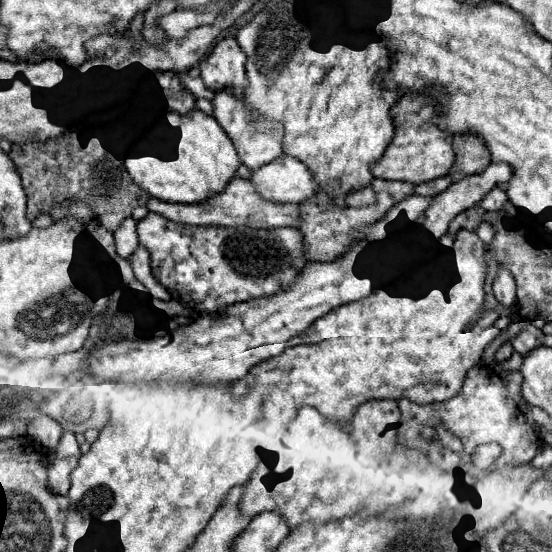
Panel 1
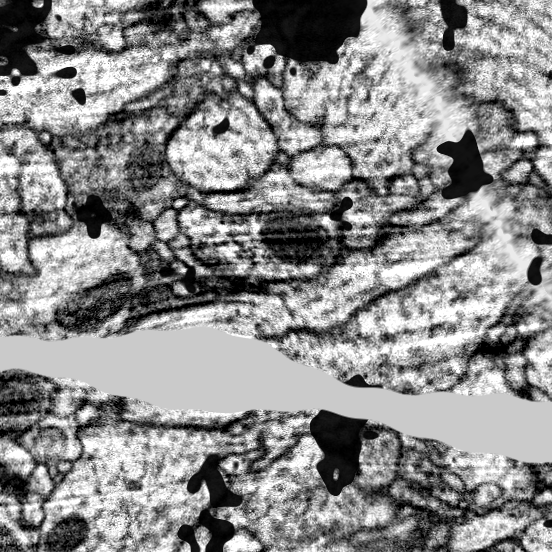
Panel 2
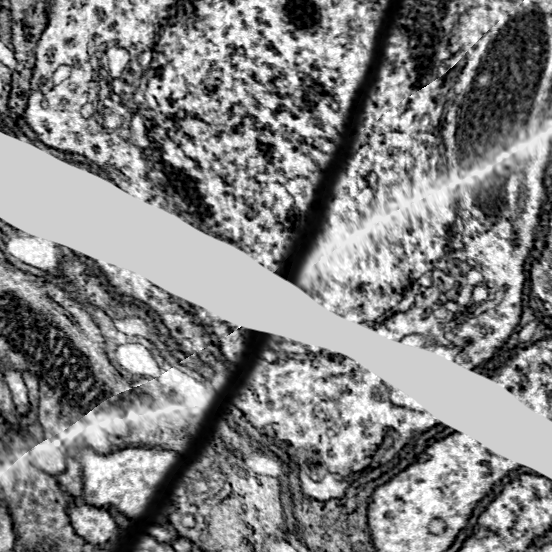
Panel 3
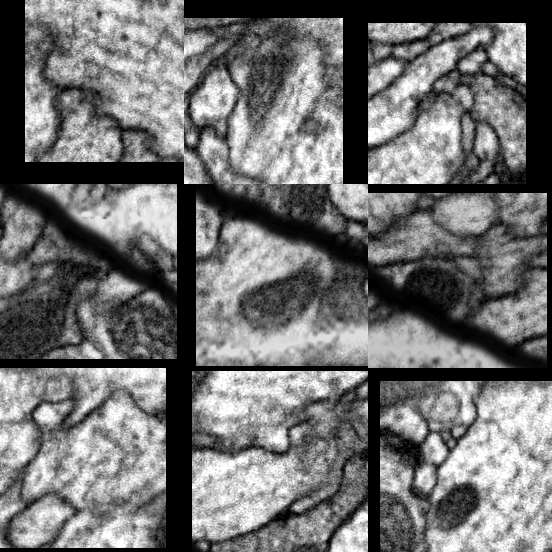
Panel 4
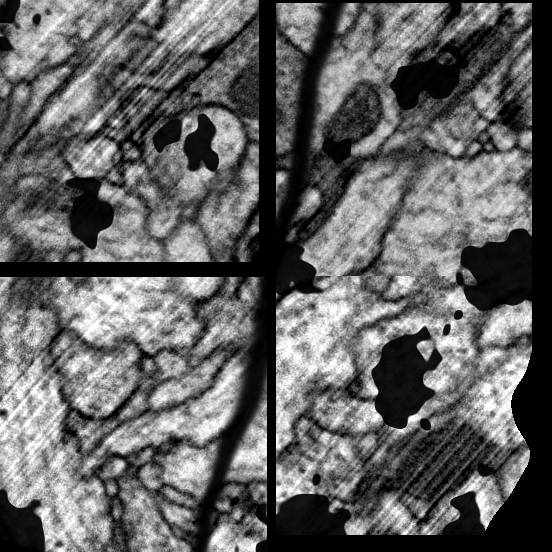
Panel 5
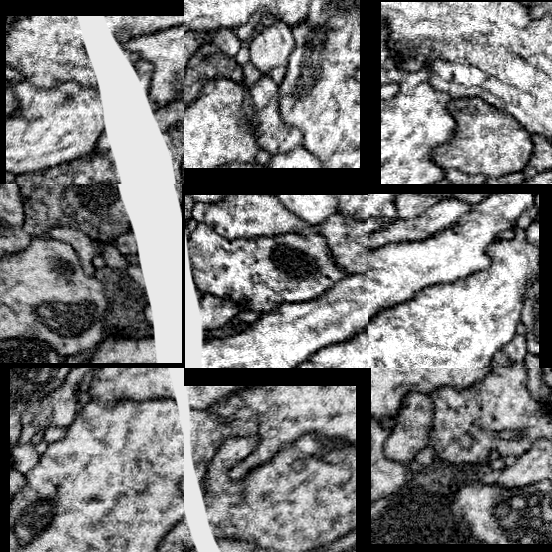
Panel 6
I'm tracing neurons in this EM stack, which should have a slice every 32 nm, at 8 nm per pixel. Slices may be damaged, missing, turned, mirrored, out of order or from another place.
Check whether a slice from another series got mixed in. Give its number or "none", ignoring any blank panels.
3

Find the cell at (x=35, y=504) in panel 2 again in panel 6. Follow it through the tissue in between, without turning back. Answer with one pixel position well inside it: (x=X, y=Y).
(x=14, y=482)

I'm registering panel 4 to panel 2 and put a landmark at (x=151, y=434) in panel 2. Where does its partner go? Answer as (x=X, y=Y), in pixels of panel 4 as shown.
(x=549, y=390)

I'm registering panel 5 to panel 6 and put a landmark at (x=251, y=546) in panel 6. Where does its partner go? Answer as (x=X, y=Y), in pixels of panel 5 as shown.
(x=483, y=344)

